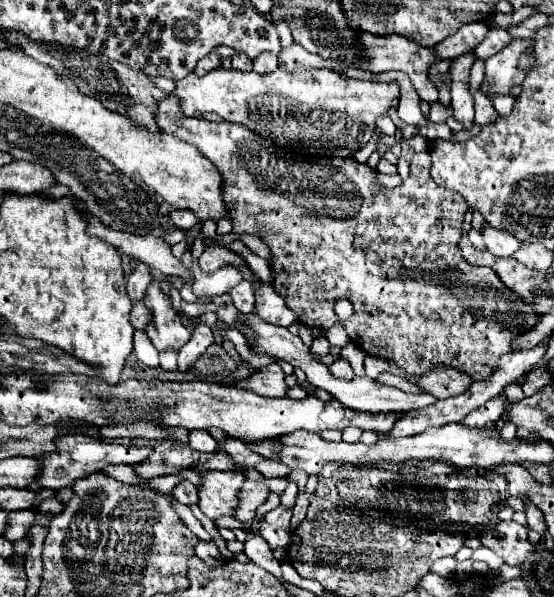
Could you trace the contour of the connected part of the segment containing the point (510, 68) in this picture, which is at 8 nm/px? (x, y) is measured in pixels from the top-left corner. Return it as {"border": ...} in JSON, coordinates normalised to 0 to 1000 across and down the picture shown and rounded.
{"border":[[[928,64],[906,87],[877,101],[877,127],[866,141],[866,151],[884,164],[892,157],[917,157],[924,144],[946,137],[949,121],[935,117],[935,97],[942,87],[957,84],[960,67]]]}

